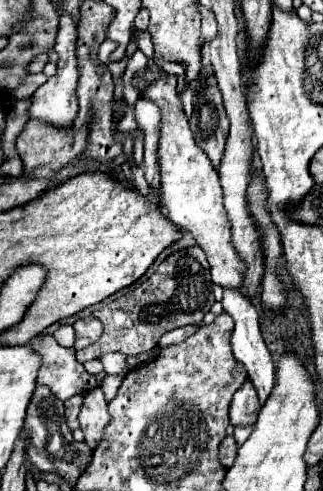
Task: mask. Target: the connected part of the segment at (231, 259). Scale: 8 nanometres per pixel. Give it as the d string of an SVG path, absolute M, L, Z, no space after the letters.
M161 76L161 80L143 88L141 96L153 100L161 108L161 138L157 156L161 166L161 204L167 208L169 220L191 232L199 242L211 264L211 278L215 284L241 290L241 278L245 278L245 262L241 262L233 250L231 226L223 208L219 176L207 154L195 144L181 98L177 94L177 76Z

